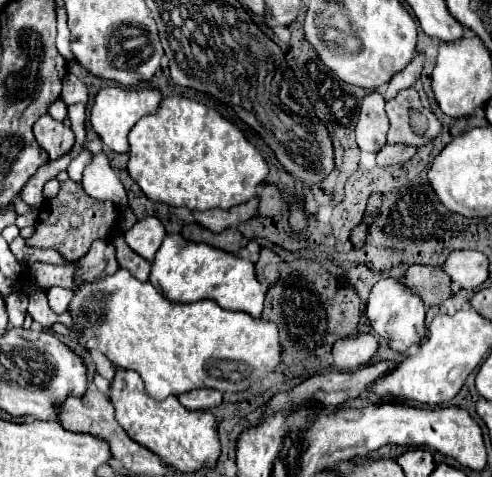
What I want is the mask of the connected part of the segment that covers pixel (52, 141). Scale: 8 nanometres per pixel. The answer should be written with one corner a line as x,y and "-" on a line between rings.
44,114
36,120
34,136
52,160
56,160
56,158
64,156
66,152
70,152
70,148
74,144
72,130
66,128
62,122
56,122
54,118
50,118
50,114

